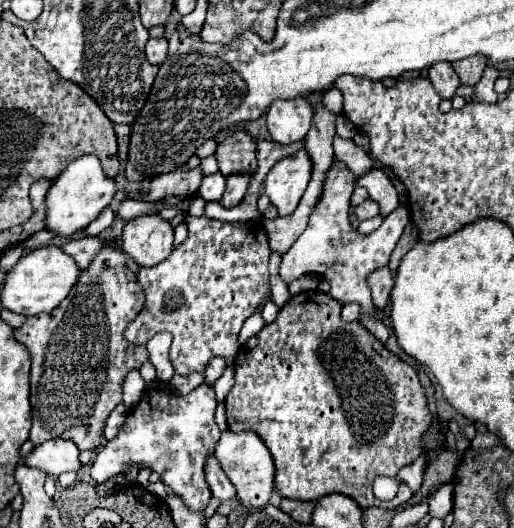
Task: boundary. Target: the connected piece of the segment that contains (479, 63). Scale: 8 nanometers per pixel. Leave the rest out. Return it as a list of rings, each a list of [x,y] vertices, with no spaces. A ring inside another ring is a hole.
[[[476,55],[476,57],[460,59],[460,61],[454,61],[452,67],[454,67],[454,71],[458,73],[460,83],[462,83],[464,87],[474,87],[474,85],[480,81],[480,77],[482,77],[482,71],[484,71],[484,67],[486,67],[486,57]]]

